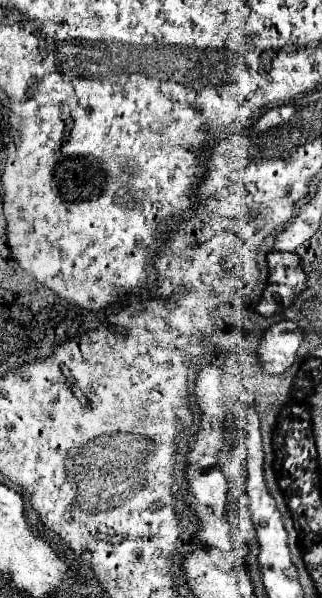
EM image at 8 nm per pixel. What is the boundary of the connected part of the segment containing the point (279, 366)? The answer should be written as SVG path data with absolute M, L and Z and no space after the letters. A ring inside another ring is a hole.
M283 320L269 326L259 342L259 364L265 364L267 374L283 374L297 358L297 348L303 340L303 332L295 322Z

